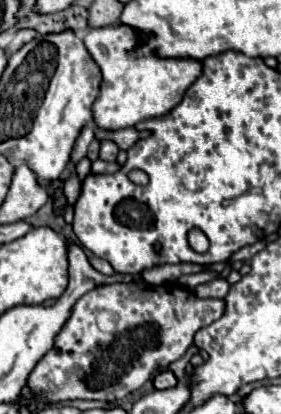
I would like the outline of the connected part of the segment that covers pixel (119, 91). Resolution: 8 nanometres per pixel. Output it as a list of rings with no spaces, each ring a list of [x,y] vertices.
[[[124,24],[90,30],[84,38],[90,56],[102,72],[100,94],[92,104],[94,126],[100,130],[114,132],[122,128],[132,128],[148,118],[166,116],[170,108],[178,106],[178,100],[182,100],[184,90],[190,88],[190,84],[194,84],[194,80],[202,74],[202,64],[198,60],[160,60],[152,52],[148,38],[142,40],[144,46],[138,44],[138,36],[134,34],[134,30]]]

